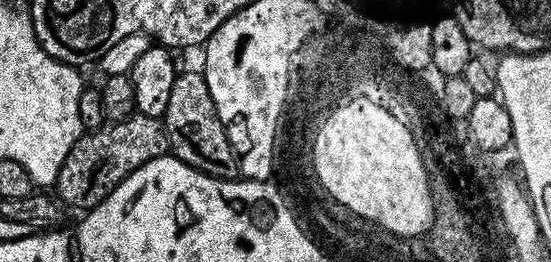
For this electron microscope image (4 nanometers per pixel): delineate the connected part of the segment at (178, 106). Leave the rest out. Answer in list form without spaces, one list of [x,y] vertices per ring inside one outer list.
[[[181,70],[177,74],[162,122],[171,154],[177,159],[215,179],[235,179],[240,175],[240,160],[230,145],[226,129],[210,97],[210,89],[199,70]]]

